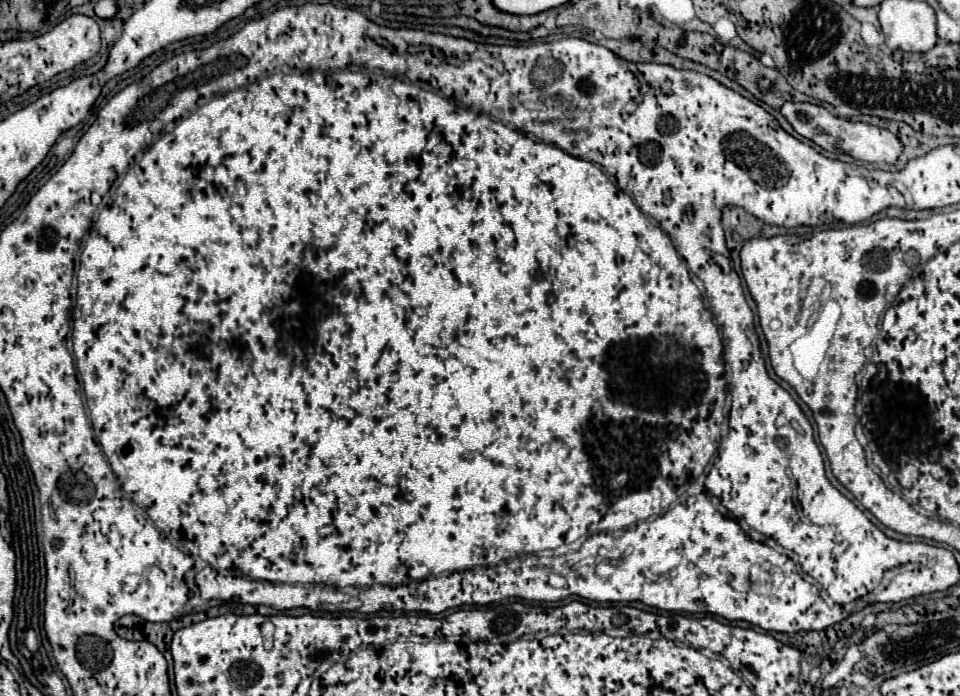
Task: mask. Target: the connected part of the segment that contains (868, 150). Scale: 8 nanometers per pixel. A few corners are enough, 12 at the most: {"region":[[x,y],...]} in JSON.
{"region":[[786,102],[780,112],[820,148],[896,164],[904,146],[886,128]]}

